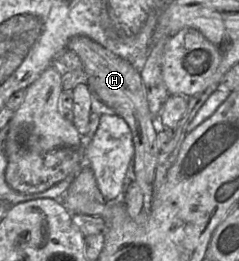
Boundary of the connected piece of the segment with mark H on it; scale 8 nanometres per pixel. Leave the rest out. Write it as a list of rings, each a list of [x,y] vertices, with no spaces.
[[[77,35],[67,42],[67,50],[75,52],[83,63],[86,84],[93,96],[122,117],[129,126],[134,145],[133,179],[152,183],[159,155],[153,116],[147,102],[140,72],[127,60],[115,55],[87,36]]]

